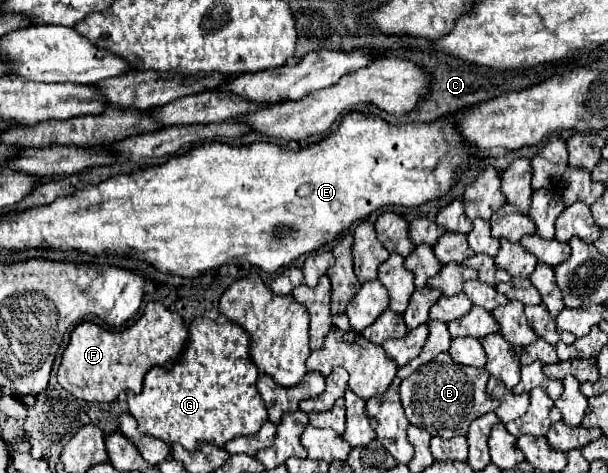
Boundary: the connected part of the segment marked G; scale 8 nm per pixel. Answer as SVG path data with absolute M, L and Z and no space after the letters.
M195 318L189 324L189 340L185 344L185 352L181 352L173 368L165 370L155 366L145 374L143 392L137 396L127 396L129 412L139 422L139 430L143 434L157 436L167 444L179 442L189 452L193 452L203 442L225 446L237 436L253 436L267 420L265 404L255 386L257 378L259 370L249 356L249 334L239 324L223 318Z

